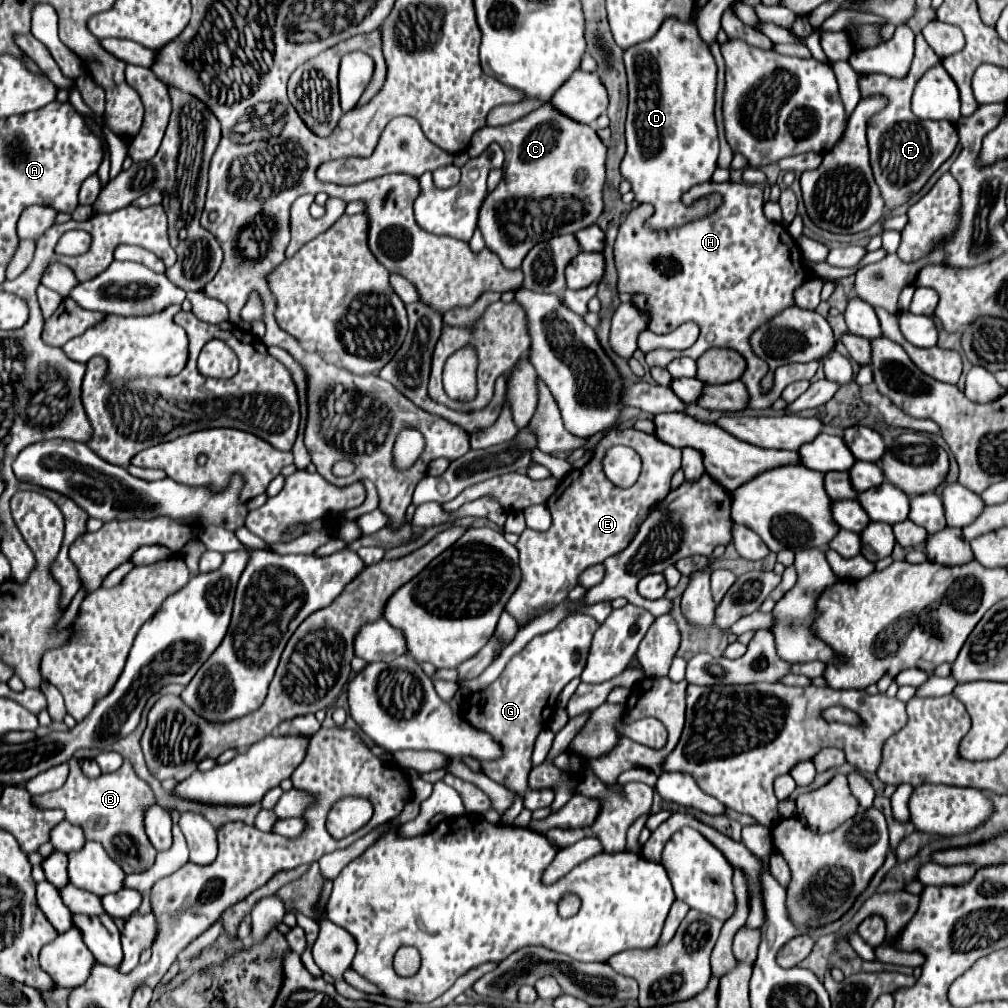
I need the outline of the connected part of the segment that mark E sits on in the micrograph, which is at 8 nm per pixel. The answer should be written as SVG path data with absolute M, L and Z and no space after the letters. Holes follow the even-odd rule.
M609 429L603 439L597 443L595 447L595 455L591 457L591 461L583 467L583 469L573 469L569 471L557 491L553 493L553 497L549 497L547 501L547 509L551 511L551 517L553 517L553 523L547 531L533 531L533 529L525 529L519 537L519 541L515 543L517 551L519 551L519 569L521 569L521 581L513 593L513 597L507 601L507 609L509 613L515 617L515 619L521 619L521 617L533 617L535 609L541 609L541 605L545 605L545 601L553 601L553 603L561 603L569 589L573 589L577 585L577 577L581 571L585 571L587 567L591 565L597 565L597 563L603 563L607 557L623 551L631 541L633 537L637 535L639 531L639 525L649 517L649 513L657 507L657 503L661 503L667 493L669 493L669 483L671 483L671 477L675 475L675 471L681 467L681 449L673 449L671 445L665 445L661 441L655 441L653 435L649 433L641 433L641 431L635 431L635 429ZM613 445L627 445L631 449L637 449L639 457L641 457L641 463L643 463L643 469L641 469L641 475L637 479L637 483L629 489L623 489L623 487L617 487L613 485L605 473L603 473L603 467L601 467L601 459L605 455L605 451Z

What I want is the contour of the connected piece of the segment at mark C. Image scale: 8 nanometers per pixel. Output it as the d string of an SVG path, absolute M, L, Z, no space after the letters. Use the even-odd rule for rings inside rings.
M549 103L541 109L525 115L523 119L501 125L501 127L483 127L483 139L505 139L505 163L503 179L495 191L487 193L479 209L477 227L485 239L485 247L495 253L505 269L519 269L525 255L541 241L547 241L557 235L575 233L585 225L593 225L603 209L603 183L605 183L605 145L591 127L577 125L569 117L561 117ZM545 205L551 205L551 211L543 211Z

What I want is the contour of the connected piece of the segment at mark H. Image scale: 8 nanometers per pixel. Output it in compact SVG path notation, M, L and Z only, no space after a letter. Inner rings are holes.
M707 181L705 185L697 185L689 193L683 194L682 202L693 205L711 193L719 193L723 197L719 209L707 217L687 223L685 227L661 231L645 229L645 221L653 215L651 205L637 205L627 213L615 241L615 267L619 275L617 291L631 295L633 305L649 315L647 325L657 335L671 333L685 321L693 321L701 329L695 345L685 351L653 349L645 353L649 367L665 367L677 357L697 359L711 347L733 349L741 353L747 363L745 373L739 379L745 383L749 393L747 407L767 409L781 397L781 391L789 383L811 379L819 367L819 361L777 367L773 391L761 395L759 383L769 367L759 357L753 357L753 351L749 349L749 331L763 321L769 321L769 317L777 315L777 311L793 305L793 291L811 275L805 269L799 247L789 231L781 223L777 225L763 215L763 189L759 185ZM655 261L659 261L661 269L669 273L669 277L661 273Z

